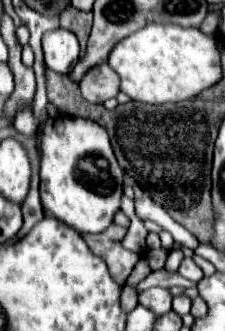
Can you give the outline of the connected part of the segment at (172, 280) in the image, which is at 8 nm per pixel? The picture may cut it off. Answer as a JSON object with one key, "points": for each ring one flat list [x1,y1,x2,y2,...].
{"points":[[157,270,157,272,151,272,151,274,137,286,137,292,145,290,145,288,149,288,149,286,159,286,161,288,173,288,174,286,178,286,189,288,196,287,197,283,181,278,177,272,171,274,171,272,165,272,165,270]]}

